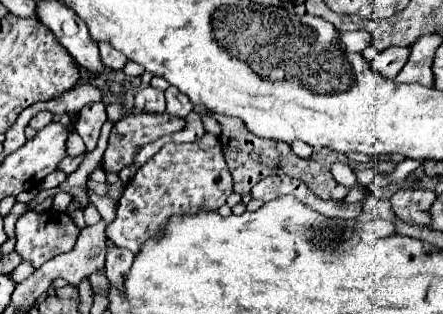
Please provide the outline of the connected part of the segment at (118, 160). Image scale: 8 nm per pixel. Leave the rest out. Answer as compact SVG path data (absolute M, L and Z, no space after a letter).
M129 114L119 120L109 136L109 146L103 154L103 170L119 174L133 162L133 154L139 146L173 134L185 126L183 118L163 114Z

